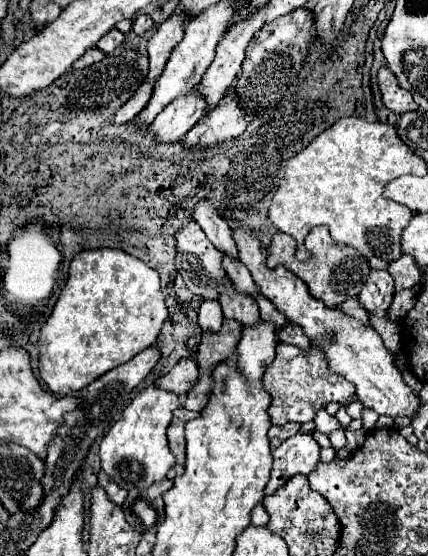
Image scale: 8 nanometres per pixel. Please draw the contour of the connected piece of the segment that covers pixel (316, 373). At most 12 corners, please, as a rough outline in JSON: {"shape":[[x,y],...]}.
{"shape":[[278,343],[264,373],[274,425],[308,423],[354,385],[314,343]]}

